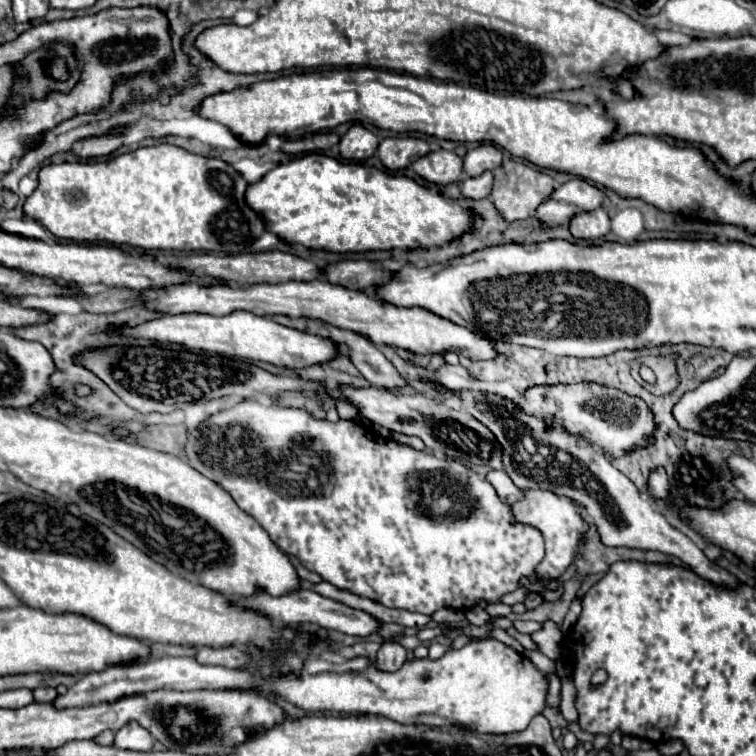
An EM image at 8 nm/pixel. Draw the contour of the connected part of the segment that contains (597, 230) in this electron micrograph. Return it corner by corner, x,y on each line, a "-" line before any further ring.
604,208
582,212
570,222
570,234
576,240
598,240
610,232
610,218

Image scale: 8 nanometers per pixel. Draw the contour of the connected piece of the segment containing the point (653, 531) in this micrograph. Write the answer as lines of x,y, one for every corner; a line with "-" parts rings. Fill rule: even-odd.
462,390
460,402
474,418
486,424
502,444
504,470
514,480
514,484
524,490
550,490
556,496
566,496
574,504
580,504
592,518
602,544
660,550
680,558
702,578
714,584
738,584
732,574
712,564
688,536
676,530
660,512
656,512
652,502
640,494
634,482
622,476
622,472
618,472
612,462
602,456
602,452
594,452
586,440
570,436
560,424
552,424
552,432
548,432
544,428
544,420
518,412
510,400
498,394

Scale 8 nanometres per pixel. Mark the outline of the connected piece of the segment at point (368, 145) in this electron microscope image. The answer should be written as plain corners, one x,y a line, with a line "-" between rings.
354,124
340,140
340,154
348,160
366,160
378,150
378,138
362,124

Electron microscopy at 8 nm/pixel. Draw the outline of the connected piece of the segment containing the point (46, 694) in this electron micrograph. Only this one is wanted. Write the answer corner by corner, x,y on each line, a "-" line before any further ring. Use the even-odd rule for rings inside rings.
36,688
36,690
32,690
32,694
34,694
36,702
44,702
44,704
52,704
54,698
58,696
56,688

